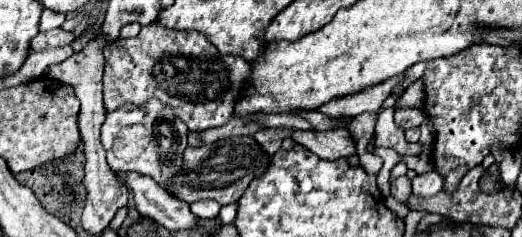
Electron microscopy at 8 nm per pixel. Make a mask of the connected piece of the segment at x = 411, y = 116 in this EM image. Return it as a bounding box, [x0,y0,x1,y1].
[394,108,423,127]

